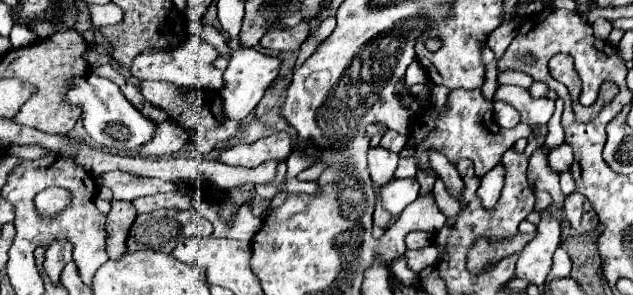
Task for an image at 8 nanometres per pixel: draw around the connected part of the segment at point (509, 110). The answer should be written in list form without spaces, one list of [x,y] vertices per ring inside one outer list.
[[[494,102],[494,118],[502,128],[514,128],[520,122],[518,110],[504,102]]]

